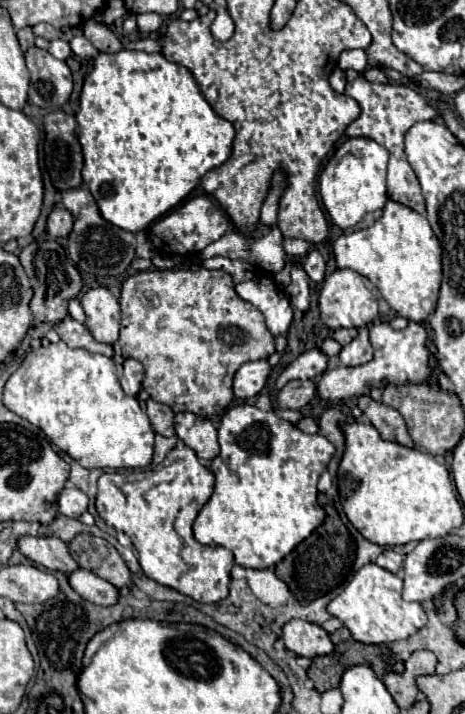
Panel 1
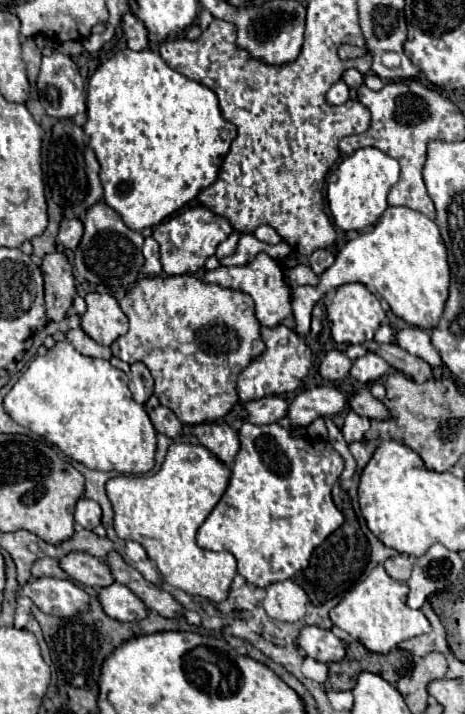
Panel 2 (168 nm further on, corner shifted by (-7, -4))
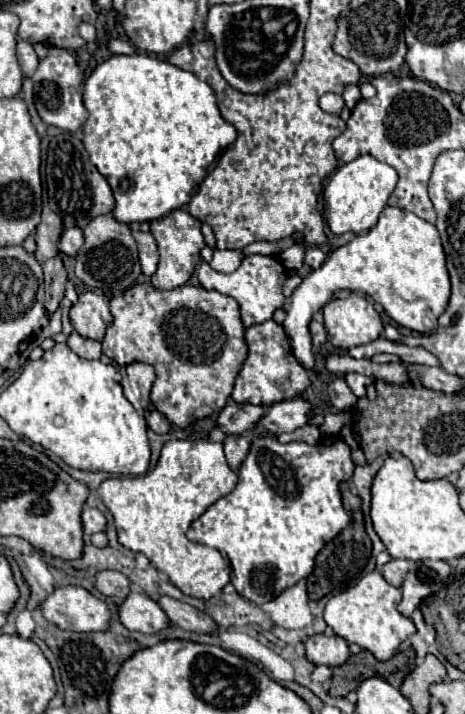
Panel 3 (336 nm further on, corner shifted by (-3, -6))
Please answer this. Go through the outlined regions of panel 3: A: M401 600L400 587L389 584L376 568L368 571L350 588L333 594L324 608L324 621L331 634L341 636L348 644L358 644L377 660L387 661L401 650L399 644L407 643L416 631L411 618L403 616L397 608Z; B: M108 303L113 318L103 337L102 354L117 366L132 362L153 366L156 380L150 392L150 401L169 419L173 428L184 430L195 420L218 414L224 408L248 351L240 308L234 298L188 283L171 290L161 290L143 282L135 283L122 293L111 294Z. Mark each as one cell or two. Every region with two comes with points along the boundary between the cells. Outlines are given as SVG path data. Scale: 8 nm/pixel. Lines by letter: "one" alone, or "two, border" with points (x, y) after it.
A: one
B: one

